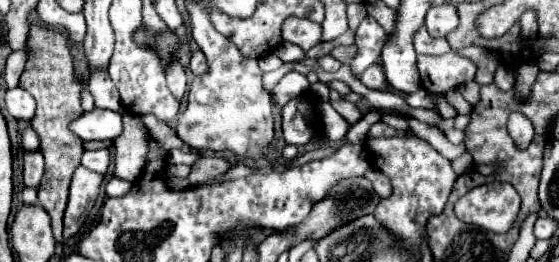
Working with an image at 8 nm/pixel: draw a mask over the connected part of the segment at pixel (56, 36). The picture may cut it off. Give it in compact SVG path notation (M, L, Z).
M33 25L29 33L27 47L31 49L31 59L19 79L19 87L29 91L37 101L37 111L31 119L33 129L41 139L41 153L45 155L45 173L39 183L39 205L51 215L51 229L57 243L63 243L63 213L67 205L69 181L75 167L83 155L83 141L75 137L69 129L71 121L83 115L81 109L81 87L73 79L73 55L67 45L67 37L59 29L47 29L43 25Z

